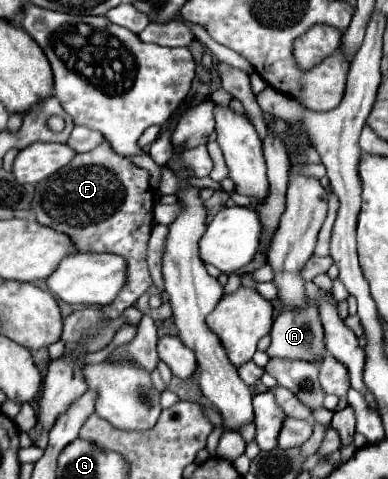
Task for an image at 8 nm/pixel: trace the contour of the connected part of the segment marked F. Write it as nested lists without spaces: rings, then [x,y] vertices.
[[[104,143],[88,153],[78,153],[72,163],[68,163],[58,173],[40,181],[34,189],[34,197],[30,203],[32,211],[36,213],[38,223],[66,233],[74,241],[78,251],[82,251],[82,253],[86,253],[86,251],[88,253],[116,253],[116,255],[126,257],[128,281],[126,281],[120,297],[114,303],[102,307],[104,315],[110,319],[120,317],[122,311],[126,307],[134,305],[134,301],[140,295],[144,295],[148,291],[148,287],[152,285],[152,277],[150,277],[148,263],[146,263],[146,247],[148,247],[152,221],[154,221],[154,193],[152,193],[152,187],[148,181],[150,181],[150,173],[146,169],[132,165],[130,159],[118,155],[108,143]]]

